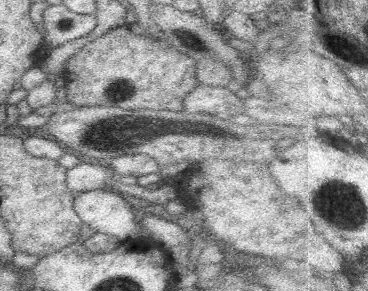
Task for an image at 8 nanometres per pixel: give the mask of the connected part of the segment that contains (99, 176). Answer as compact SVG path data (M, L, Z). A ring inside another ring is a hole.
M79 163L66 170L65 185L75 194L116 185L116 175L104 163Z

